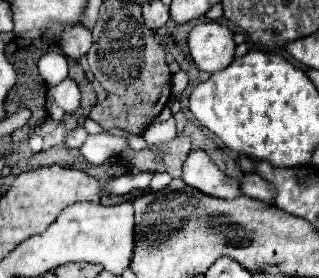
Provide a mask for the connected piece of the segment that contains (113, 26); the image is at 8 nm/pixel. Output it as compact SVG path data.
M139 16L123 20L101 18L91 32L93 46L87 54L87 60L95 80L107 92L109 106L93 108L89 116L107 130L117 128L139 134L159 116L159 112L165 108L165 102L171 98L171 72L165 62L163 46Z

